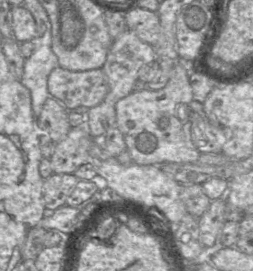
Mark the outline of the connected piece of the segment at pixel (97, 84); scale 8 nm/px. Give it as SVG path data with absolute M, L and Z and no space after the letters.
M58 66L49 74L48 92L68 111L78 107L92 108L105 98L108 83L102 68L70 71Z

